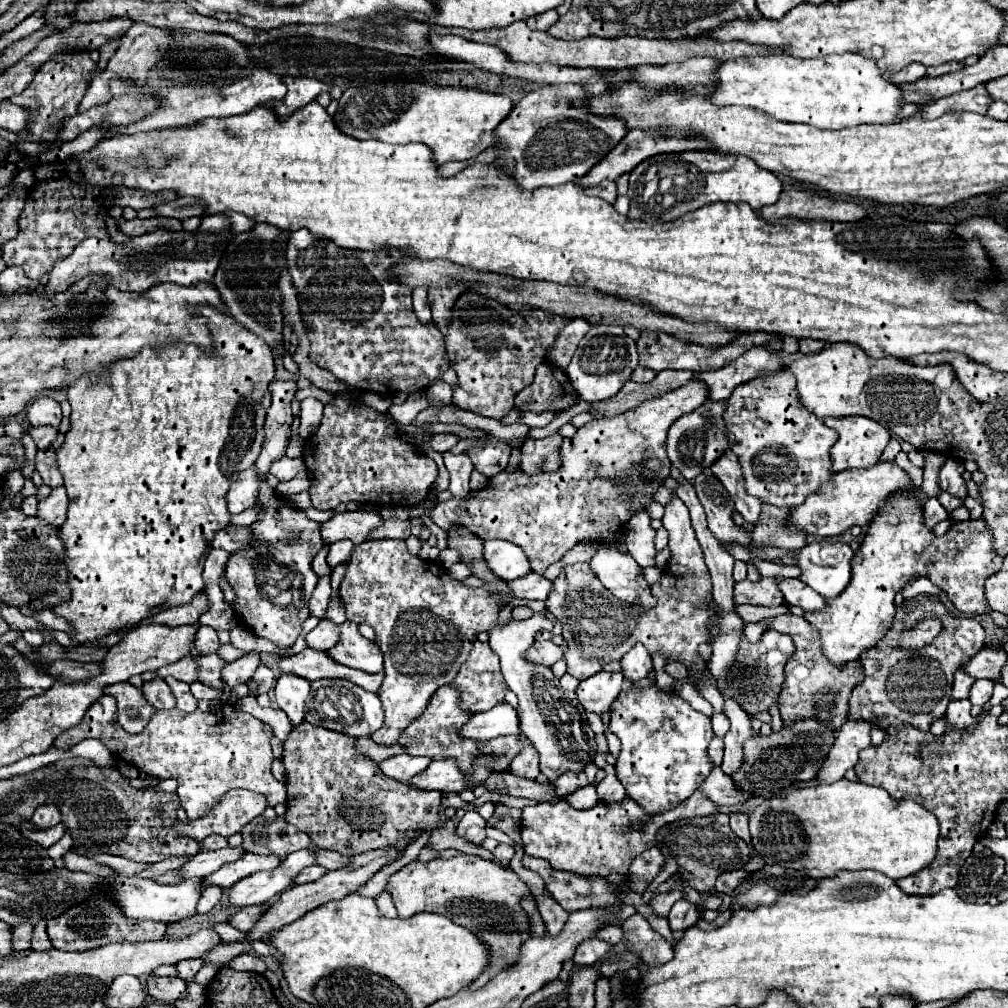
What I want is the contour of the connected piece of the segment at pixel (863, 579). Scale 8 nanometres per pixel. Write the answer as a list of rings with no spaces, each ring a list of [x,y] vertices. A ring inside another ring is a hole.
[[[896,497],[892,505],[884,505],[880,509],[880,515],[874,517],[860,549],[854,553],[852,559],[852,581],[848,583],[848,589],[840,593],[840,597],[826,599],[828,609],[824,613],[806,613],[804,619],[810,621],[810,625],[820,633],[820,643],[822,643],[822,653],[826,659],[842,669],[844,665],[858,661],[864,651],[874,647],[878,639],[882,639],[892,625],[896,607],[894,607],[894,595],[906,585],[910,577],[924,575],[930,577],[930,581],[940,587],[948,599],[956,605],[958,611],[962,613],[990,613],[986,607],[986,597],[984,597],[984,581],[1002,569],[1002,557],[996,555],[994,545],[992,545],[992,531],[988,531],[986,523],[982,519],[970,519],[966,523],[954,523],[942,537],[936,537],[928,527],[922,523],[922,507],[918,499],[914,497]]]

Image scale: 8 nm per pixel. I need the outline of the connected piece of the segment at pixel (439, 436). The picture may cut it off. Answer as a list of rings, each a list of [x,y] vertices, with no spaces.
[[[436,433],[436,435],[430,437],[428,445],[430,445],[434,451],[446,453],[446,451],[450,451],[458,441],[460,441],[458,435],[452,435],[452,433]]]

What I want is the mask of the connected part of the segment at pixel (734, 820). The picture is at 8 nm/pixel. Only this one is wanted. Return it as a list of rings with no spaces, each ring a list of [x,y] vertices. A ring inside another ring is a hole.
[[[730,813],[730,827],[732,831],[748,845],[752,857],[756,857],[756,849],[752,847],[752,837],[750,837],[750,829],[748,829],[748,815],[746,813]]]

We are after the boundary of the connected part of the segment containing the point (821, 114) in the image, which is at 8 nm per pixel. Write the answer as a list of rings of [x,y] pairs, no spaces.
[[[858,53],[826,55],[818,59],[798,59],[792,55],[770,55],[770,57],[740,57],[724,61],[718,73],[718,89],[712,93],[716,105],[746,105],[760,109],[776,121],[810,123],[818,129],[842,129],[848,125],[870,123],[870,117],[878,117],[878,123],[902,121],[902,89],[882,77],[876,61],[864,59]]]

